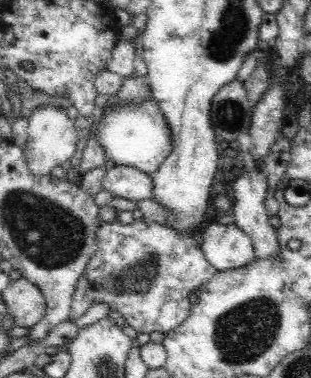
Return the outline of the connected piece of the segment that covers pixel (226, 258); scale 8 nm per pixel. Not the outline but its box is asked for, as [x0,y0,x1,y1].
[198,221,256,272]

